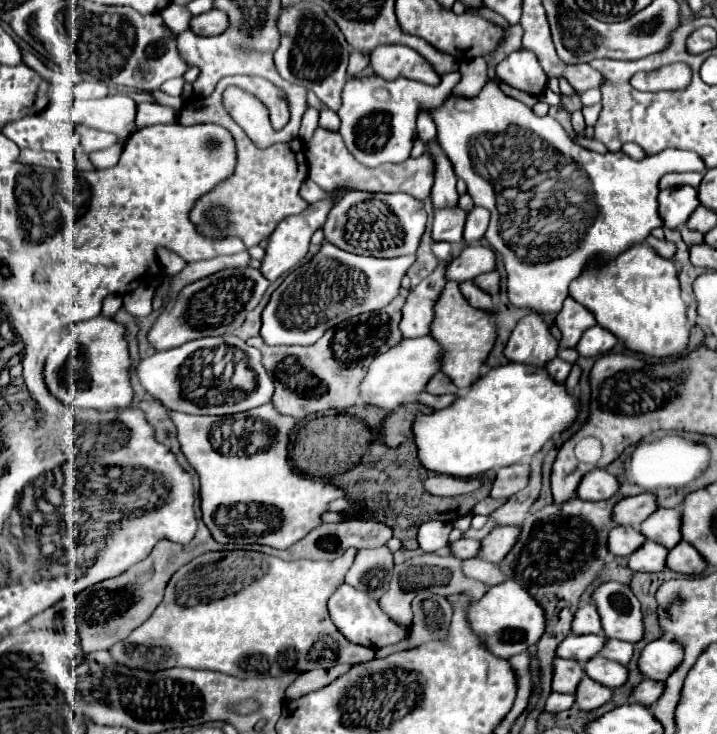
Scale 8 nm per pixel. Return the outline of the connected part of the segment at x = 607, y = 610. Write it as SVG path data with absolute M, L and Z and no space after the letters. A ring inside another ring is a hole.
M606 582L596 588L594 602L608 638L626 642L640 642L640 638L644 638L644 616L640 602L628 586L620 582Z

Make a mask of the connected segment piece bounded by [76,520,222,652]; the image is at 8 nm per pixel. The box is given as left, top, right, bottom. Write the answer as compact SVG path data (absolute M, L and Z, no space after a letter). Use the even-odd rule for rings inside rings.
M200 520L196 538L188 546L174 544L168 540L158 542L154 546L154 550L148 554L148 558L134 564L122 576L104 580L104 582L94 584L92 588L86 588L84 592L80 592L76 596L76 604L78 604L76 624L78 624L80 638L82 638L82 650L84 652L108 650L112 644L128 638L128 634L134 628L138 628L162 602L164 588L166 588L168 580L172 578L172 574L180 566L188 564L192 558L204 554L204 552L212 552L212 550L222 550L222 546L218 542L214 542L214 538L210 536L210 530Z

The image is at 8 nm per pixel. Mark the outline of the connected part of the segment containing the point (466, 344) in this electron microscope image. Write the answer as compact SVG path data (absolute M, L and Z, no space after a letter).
M448 282L440 300L436 302L436 318L432 322L432 336L442 344L444 348L444 360L442 360L442 372L452 378L452 382L466 392L476 378L480 378L482 368L486 366L486 358L490 356L498 328L494 322L494 312L484 312L480 308L474 308L468 304L468 300L458 290L458 282Z

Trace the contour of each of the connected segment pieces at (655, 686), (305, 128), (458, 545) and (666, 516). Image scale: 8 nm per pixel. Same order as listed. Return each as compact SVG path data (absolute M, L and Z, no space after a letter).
M644 680L640 682L634 692L632 692L632 700L640 702L644 706L652 706L654 702L658 702L660 694L664 694L664 682L656 682L656 680Z
M308 106L308 110L306 110L304 116L302 116L302 126L300 126L300 134L298 134L298 136L300 136L304 142L308 142L308 140L312 138L312 134L314 134L316 126L318 126L318 110L312 108L312 106Z
M462 538L458 542L452 544L452 552L454 556L458 558L476 558L478 552L480 552L480 540L474 540L474 538Z
M660 508L646 522L642 522L640 532L654 542L660 542L666 548L676 546L682 540L680 534L680 510L678 508Z

